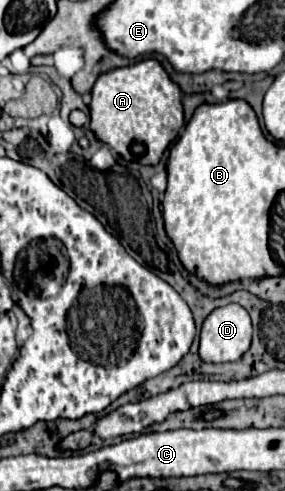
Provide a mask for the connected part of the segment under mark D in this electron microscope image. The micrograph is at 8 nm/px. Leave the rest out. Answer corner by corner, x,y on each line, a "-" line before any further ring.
239,304
215,308
201,326
199,356
203,362
239,360
251,346
251,318

